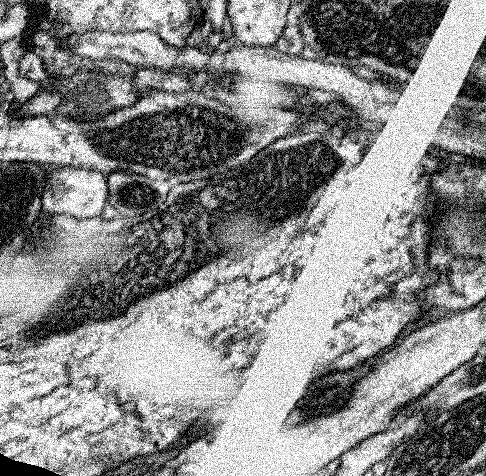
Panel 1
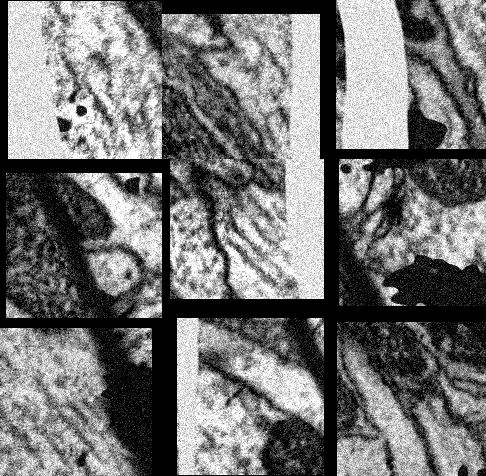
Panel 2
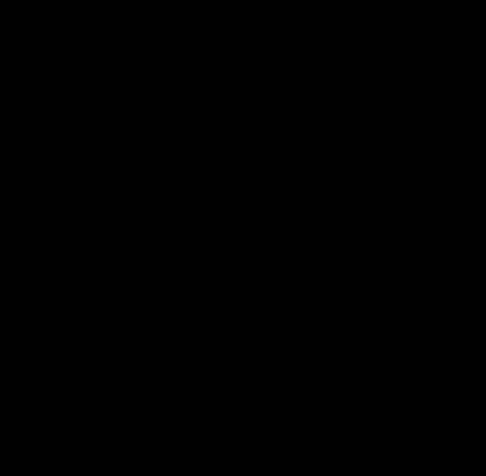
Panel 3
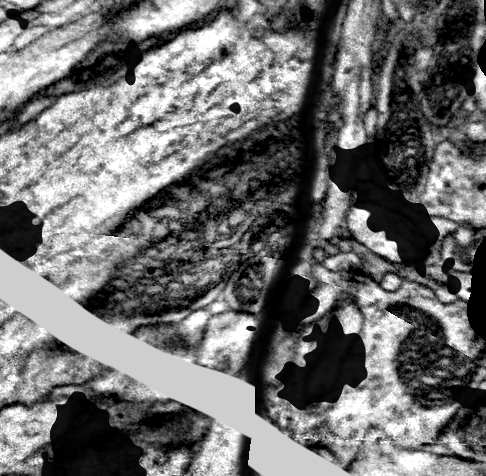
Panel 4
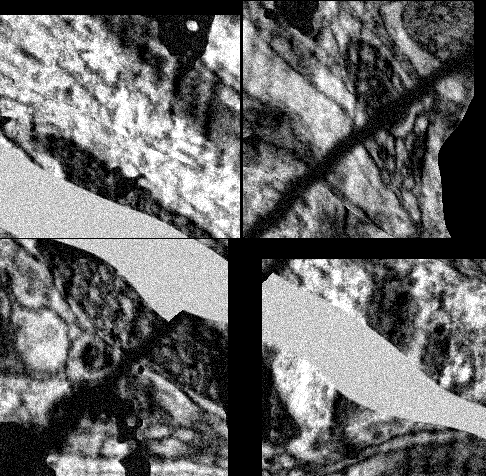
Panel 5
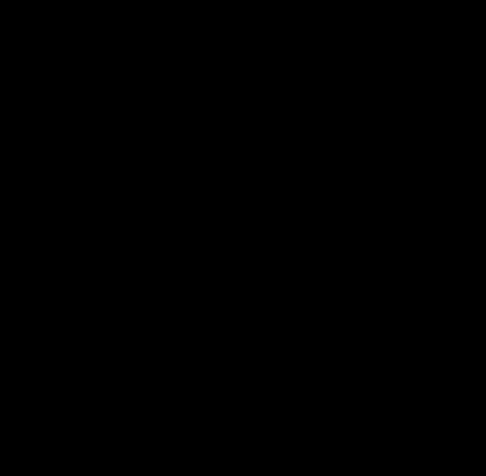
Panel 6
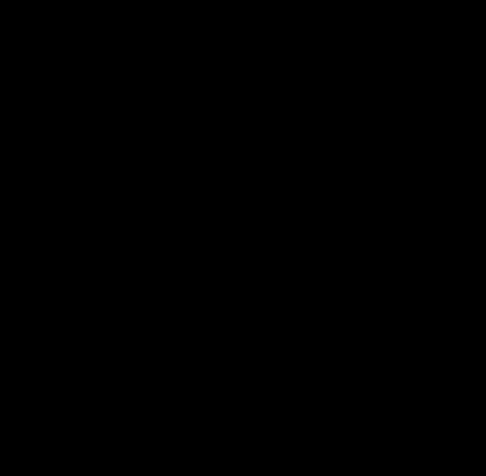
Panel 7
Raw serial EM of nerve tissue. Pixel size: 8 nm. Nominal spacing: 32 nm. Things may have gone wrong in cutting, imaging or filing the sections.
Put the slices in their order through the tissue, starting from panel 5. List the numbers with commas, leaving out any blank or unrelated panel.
5, 1, 4, 2

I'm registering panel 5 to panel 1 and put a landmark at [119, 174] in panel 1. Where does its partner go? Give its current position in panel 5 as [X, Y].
[76, 376]

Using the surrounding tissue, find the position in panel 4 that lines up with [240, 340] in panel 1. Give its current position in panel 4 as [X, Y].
[114, 119]

